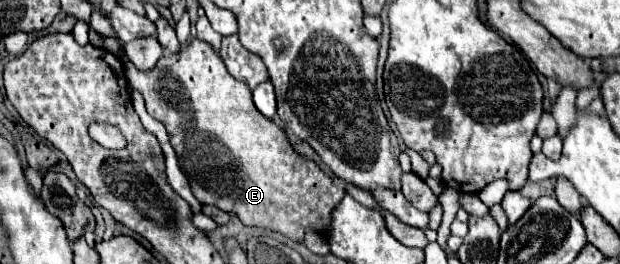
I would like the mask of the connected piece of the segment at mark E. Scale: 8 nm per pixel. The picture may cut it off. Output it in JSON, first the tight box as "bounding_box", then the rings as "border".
{"bounding_box":[125,38,345,242],"border":[[[195,38],[185,50],[173,56],[163,56],[149,72],[125,66],[125,76],[129,84],[143,94],[147,112],[167,128],[169,142],[201,204],[213,204],[219,210],[239,216],[245,226],[275,230],[293,242],[303,242],[307,230],[315,230],[327,238],[331,230],[331,212],[345,196],[345,190],[339,188],[311,158],[295,152],[285,130],[267,116],[261,116],[251,100],[249,86],[227,72],[223,60],[209,44]]]}

